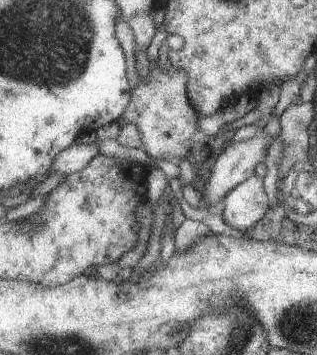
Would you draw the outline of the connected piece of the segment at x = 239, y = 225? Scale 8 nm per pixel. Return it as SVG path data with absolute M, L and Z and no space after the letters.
M254 175L232 189L224 202L223 220L232 228L231 234L239 236L261 223L270 209L271 199L265 189L265 179Z

